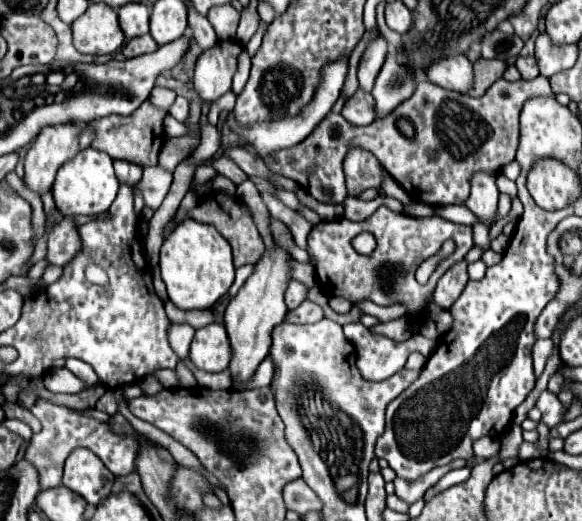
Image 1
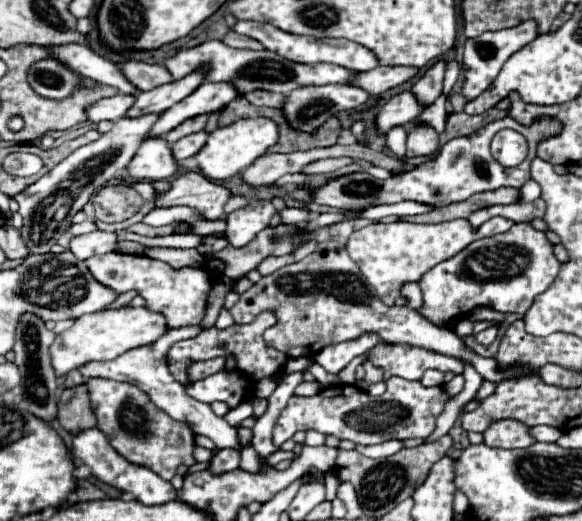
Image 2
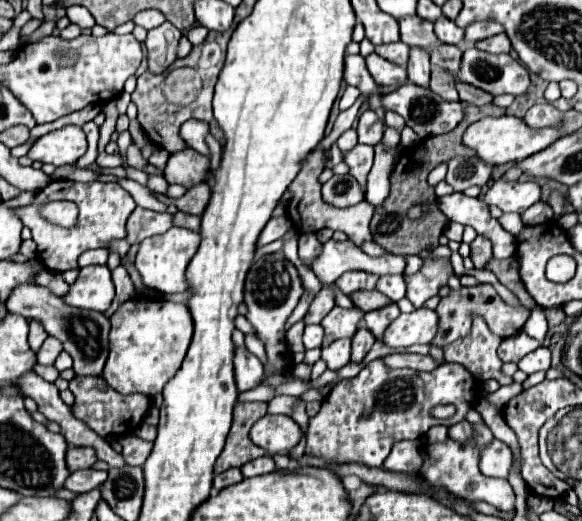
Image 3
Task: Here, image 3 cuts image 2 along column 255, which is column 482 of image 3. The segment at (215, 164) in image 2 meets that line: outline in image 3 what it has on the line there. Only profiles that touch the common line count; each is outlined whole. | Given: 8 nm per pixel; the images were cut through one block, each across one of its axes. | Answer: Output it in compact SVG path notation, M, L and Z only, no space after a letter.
M488 116L478 120L476 124L470 124L462 136L464 146L472 148L480 160L484 160L488 166L500 166L508 162L520 162L544 148L548 148L552 142L560 138L560 132L556 128L528 128L524 120L516 116Z

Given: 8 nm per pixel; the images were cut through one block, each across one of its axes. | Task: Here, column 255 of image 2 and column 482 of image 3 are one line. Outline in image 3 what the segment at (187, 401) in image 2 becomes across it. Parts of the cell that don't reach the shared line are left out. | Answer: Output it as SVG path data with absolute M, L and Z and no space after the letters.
M492 440L482 452L480 452L480 470L486 476L492 478L508 478L512 466L512 452L502 440Z

